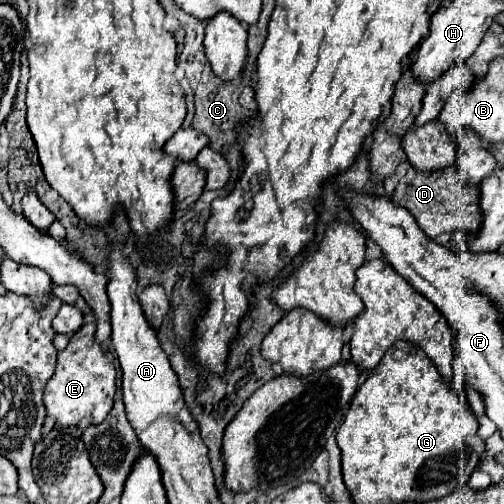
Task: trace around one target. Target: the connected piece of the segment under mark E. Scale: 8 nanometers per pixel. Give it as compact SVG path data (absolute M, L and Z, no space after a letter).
M84 324L68 342L64 350L58 352L58 364L54 376L48 380L44 390L46 416L56 422L56 426L78 426L80 420L88 418L90 424L100 424L114 402L114 356L104 352L100 344L94 342L96 324Z

